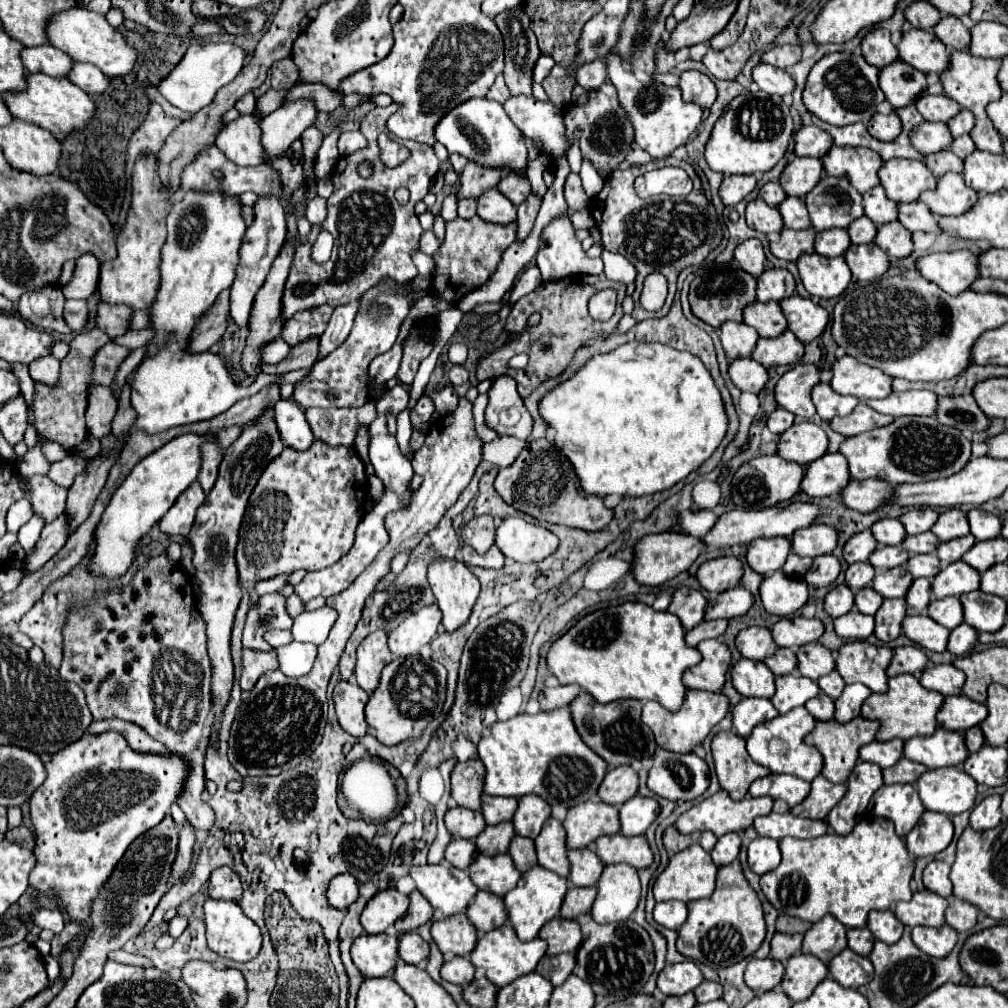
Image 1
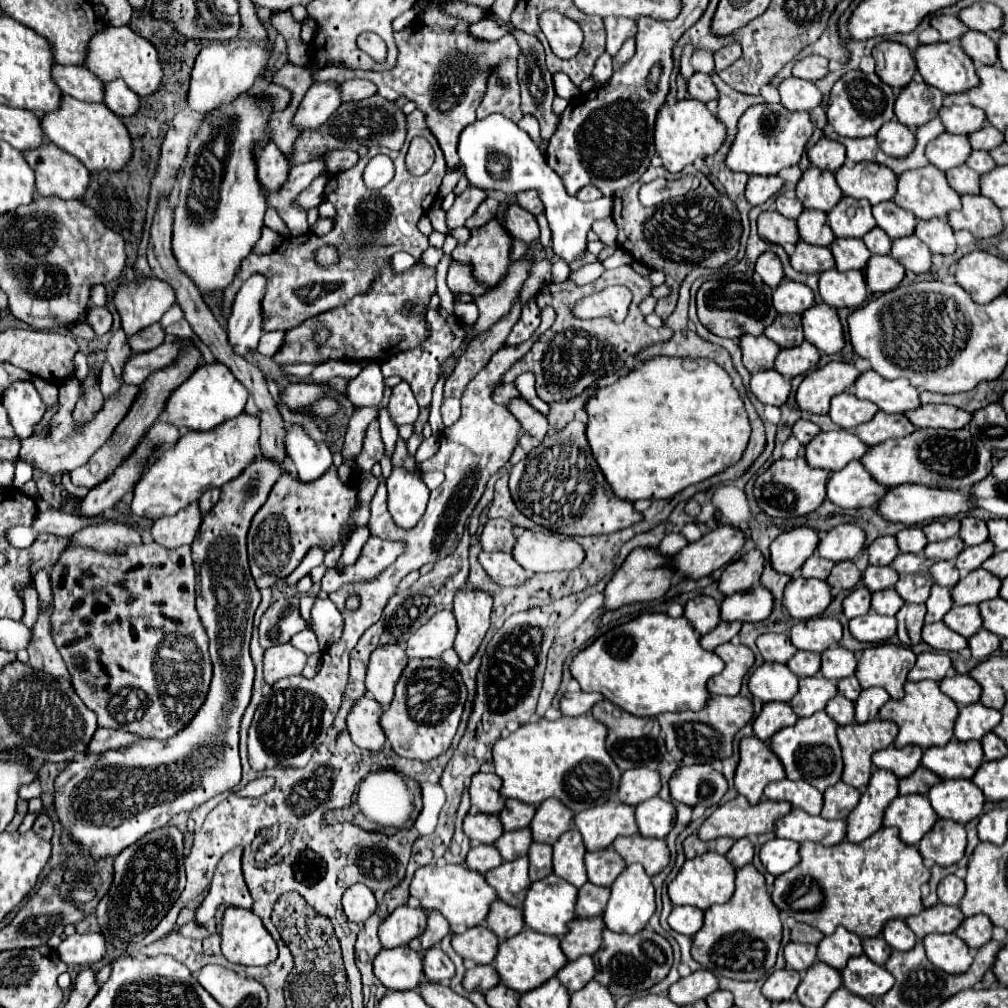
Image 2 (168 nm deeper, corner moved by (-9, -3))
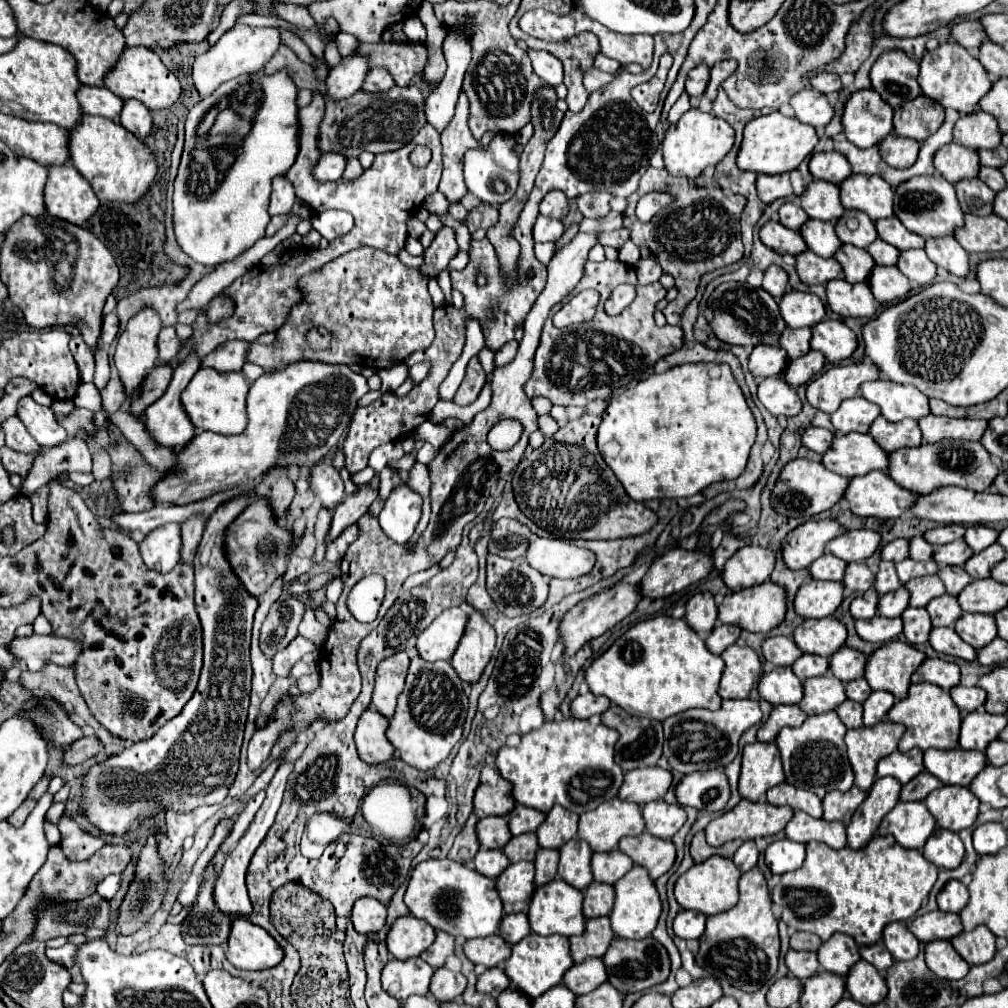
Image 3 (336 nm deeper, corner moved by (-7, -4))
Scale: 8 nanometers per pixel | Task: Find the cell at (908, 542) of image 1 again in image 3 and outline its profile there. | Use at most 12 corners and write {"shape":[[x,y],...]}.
{"shape":[[965,540],[935,548],[935,562],[963,566],[973,556]]}

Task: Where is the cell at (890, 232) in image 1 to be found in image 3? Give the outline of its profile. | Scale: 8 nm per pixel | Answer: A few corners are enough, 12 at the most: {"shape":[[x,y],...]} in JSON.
{"shape":[[905,250],[897,268],[917,286],[935,280],[925,250]]}

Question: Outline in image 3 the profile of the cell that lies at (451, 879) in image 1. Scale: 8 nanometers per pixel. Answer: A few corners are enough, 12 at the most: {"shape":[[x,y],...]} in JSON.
{"shape":[[449,858],[417,864],[415,918],[467,940],[495,934],[495,880]]}

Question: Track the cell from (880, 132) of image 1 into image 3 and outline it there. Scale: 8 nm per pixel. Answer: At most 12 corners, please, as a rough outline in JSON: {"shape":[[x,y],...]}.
{"shape":[[891,134],[879,144],[893,168],[915,164],[919,144]]}

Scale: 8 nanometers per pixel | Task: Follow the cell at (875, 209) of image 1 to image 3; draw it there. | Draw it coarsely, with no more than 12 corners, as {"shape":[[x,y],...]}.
{"shape":[[899,218],[875,222],[879,238],[899,250],[923,248],[923,238]]}

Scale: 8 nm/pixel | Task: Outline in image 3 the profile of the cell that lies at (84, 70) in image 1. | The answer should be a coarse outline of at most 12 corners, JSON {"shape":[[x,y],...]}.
{"shape":[[125,100],[121,124],[137,138],[151,134],[153,116],[139,100]]}

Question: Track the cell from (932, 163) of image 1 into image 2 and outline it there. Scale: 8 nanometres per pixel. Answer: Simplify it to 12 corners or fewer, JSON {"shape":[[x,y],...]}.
{"shape":[[967,165],[949,169],[949,185],[959,193],[979,193],[979,173]]}

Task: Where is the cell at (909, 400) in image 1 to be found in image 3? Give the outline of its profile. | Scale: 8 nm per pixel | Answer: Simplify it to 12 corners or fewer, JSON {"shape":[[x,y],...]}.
{"shape":[[929,414],[923,442],[981,440],[987,422]]}

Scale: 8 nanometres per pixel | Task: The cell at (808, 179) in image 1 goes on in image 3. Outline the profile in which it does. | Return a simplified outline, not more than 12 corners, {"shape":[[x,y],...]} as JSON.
{"shape":[[813,180],[801,196],[809,218],[837,222],[839,188]]}

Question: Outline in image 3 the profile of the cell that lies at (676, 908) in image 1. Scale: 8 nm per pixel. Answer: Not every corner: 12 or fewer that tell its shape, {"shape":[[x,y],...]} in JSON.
{"shape":[[681,910],[673,930],[683,940],[697,940],[707,916]]}

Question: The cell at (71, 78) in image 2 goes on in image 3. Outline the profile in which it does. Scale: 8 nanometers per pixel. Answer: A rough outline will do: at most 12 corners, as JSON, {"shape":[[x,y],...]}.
{"shape":[[81,86],[85,114],[119,122],[125,100],[111,90]]}

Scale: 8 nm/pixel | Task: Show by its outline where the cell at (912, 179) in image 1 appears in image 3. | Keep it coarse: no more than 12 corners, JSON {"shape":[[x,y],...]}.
{"shape":[[915,176],[895,190],[895,216],[923,238],[963,228],[955,188]]}

